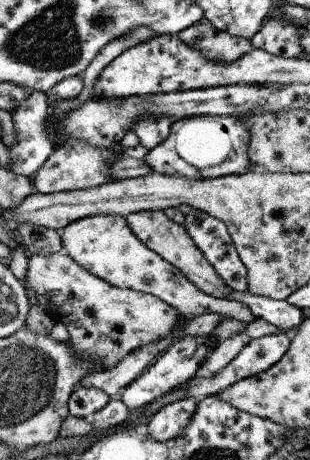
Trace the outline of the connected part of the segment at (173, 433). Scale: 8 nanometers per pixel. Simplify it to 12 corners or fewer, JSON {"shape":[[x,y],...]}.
{"shape":[[198,398],[162,407],[147,423],[160,443],[184,435]]}

